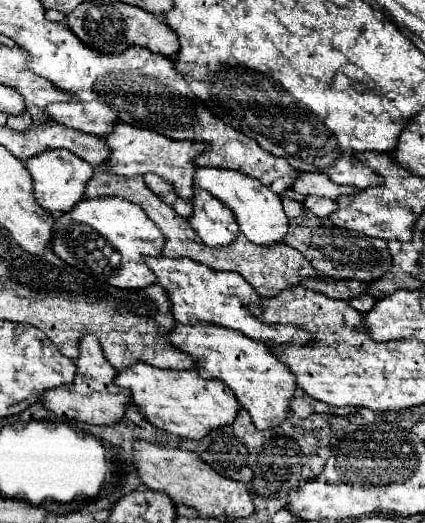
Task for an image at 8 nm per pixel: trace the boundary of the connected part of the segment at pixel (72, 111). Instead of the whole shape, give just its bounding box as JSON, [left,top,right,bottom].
[47,102,117,136]

